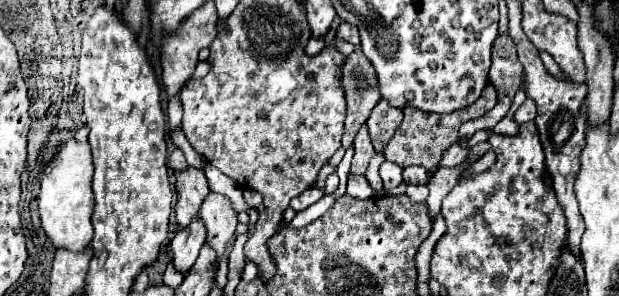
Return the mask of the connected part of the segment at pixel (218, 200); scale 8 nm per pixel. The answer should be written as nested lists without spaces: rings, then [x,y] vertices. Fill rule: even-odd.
[[[209,193],[205,203],[201,205],[199,217],[203,219],[207,229],[207,245],[217,253],[215,265],[219,265],[227,241],[235,235],[237,213],[231,209],[231,203],[225,195]]]

